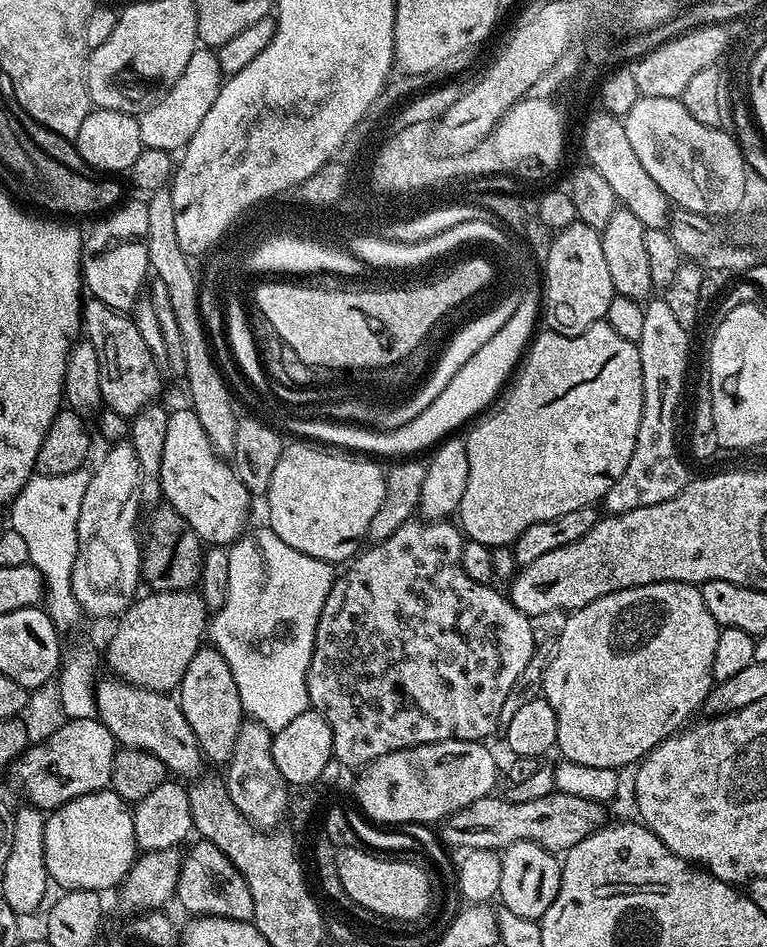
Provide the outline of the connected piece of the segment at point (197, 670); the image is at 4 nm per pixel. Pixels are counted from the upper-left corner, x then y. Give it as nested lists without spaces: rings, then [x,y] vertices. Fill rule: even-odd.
[[[201,646],[194,658],[190,658],[190,666],[186,666],[186,674],[178,689],[178,703],[182,714],[186,714],[186,722],[190,722],[190,730],[194,730],[194,738],[198,738],[201,753],[220,766],[227,765],[234,754],[234,742],[238,742],[238,730],[244,725],[246,713],[242,698],[238,698],[238,686],[234,686],[234,674],[230,674],[230,666],[218,649]]]

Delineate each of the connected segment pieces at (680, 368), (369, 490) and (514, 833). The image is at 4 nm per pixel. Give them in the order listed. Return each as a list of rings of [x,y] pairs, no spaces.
[[[652,298],[643,305],[642,338],[638,341],[640,357],[642,358],[642,422],[638,422],[638,438],[634,446],[634,454],[627,464],[622,478],[610,486],[605,494],[602,507],[605,513],[617,516],[630,510],[638,510],[642,506],[658,506],[658,502],[670,502],[687,486],[690,473],[684,465],[682,457],[676,453],[676,411],[680,408],[680,399],[684,396],[684,379],[688,376],[688,336],[689,329],[678,322],[674,310],[670,310],[667,299]]]
[[[312,442],[289,443],[278,458],[278,466],[274,466],[274,478],[270,478],[270,486],[266,493],[268,500],[267,527],[271,528],[286,546],[294,546],[294,550],[302,550],[302,554],[310,554],[310,558],[337,562],[348,562],[361,551],[361,538],[367,537],[370,522],[374,522],[374,514],[378,514],[386,499],[385,469],[379,468],[377,461],[365,458],[360,454],[345,454],[340,450],[329,450]]]
[[[554,790],[546,798],[534,798],[534,802],[513,802],[493,794],[478,798],[478,802],[456,811],[441,825],[442,841],[447,847],[459,850],[494,848],[503,850],[514,842],[529,840],[540,844],[553,854],[563,854],[573,848],[582,838],[604,827],[605,805],[598,801],[575,797]]]

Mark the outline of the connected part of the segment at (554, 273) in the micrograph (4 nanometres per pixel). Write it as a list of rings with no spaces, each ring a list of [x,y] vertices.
[[[574,223],[559,229],[551,237],[546,248],[544,260],[544,288],[542,287],[542,320],[551,331],[563,336],[577,336],[590,326],[601,323],[610,310],[610,302],[616,295],[614,282],[610,282],[610,270],[606,266],[606,257],[602,255],[602,242],[597,229],[582,223]]]

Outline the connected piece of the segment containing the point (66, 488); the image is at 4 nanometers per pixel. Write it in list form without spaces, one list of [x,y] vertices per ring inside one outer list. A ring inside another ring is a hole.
[[[81,470],[57,476],[33,475],[32,479],[22,486],[15,500],[11,501],[11,531],[22,534],[26,542],[28,563],[40,571],[44,587],[56,596],[71,593],[72,571],[78,558],[78,510],[82,510],[82,498],[86,486],[90,486],[92,472]]]

